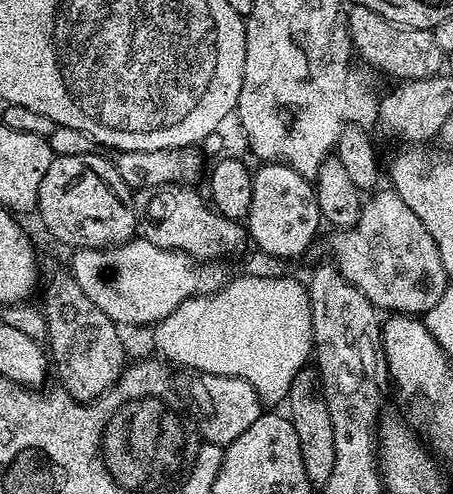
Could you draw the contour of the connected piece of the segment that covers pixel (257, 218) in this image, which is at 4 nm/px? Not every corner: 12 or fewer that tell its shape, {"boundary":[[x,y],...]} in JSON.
{"boundary":[[283,163],[253,172],[244,226],[274,259],[313,245],[314,183]]}

